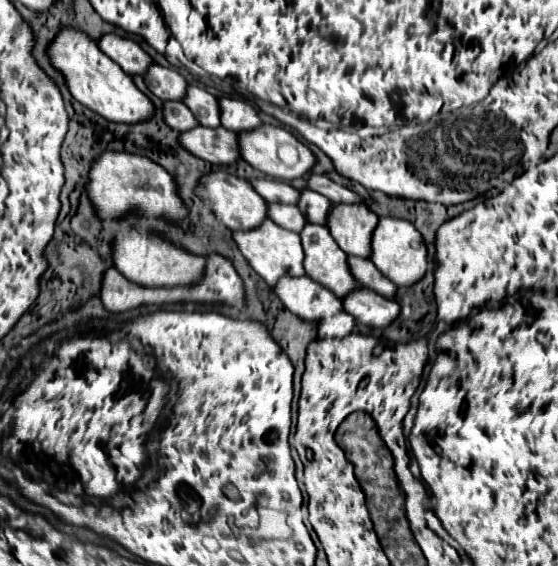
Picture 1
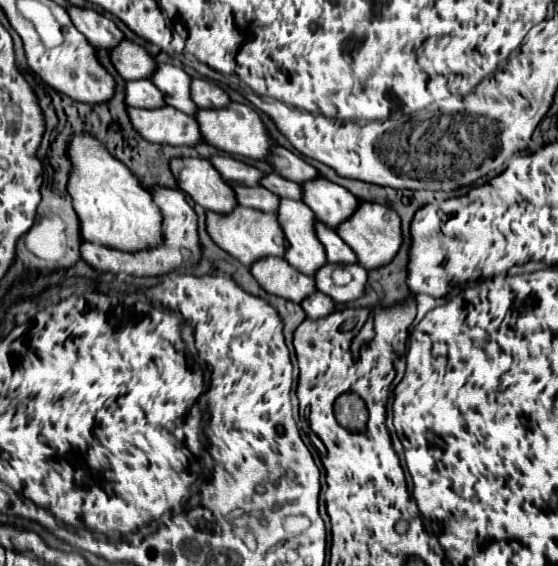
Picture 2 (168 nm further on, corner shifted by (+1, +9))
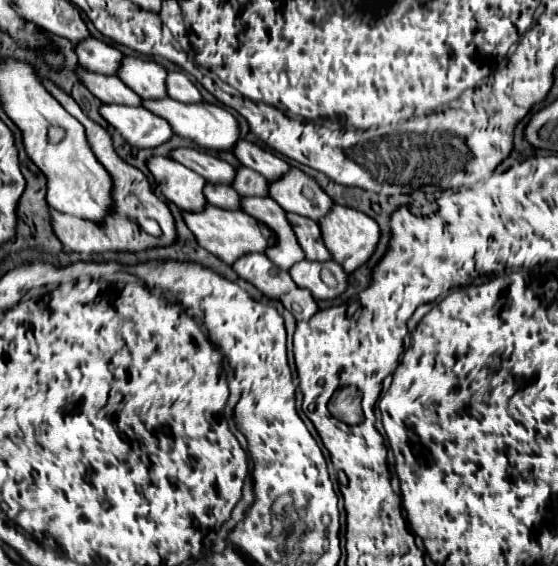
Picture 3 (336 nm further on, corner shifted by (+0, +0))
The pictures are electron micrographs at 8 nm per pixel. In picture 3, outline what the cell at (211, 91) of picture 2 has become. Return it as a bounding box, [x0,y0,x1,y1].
[167,72,201,102]

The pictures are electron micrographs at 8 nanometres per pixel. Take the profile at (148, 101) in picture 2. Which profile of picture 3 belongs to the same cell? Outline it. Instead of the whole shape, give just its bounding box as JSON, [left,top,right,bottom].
[75,66,141,106]

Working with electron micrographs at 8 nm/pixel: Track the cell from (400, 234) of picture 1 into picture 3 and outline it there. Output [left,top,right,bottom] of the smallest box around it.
[319,204,379,272]

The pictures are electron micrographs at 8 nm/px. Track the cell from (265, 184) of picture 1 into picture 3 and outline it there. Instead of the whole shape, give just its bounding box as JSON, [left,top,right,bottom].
[169,148,235,184]

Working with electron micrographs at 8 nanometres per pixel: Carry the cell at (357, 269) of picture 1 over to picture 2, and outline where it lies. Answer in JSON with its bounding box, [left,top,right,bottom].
[316,221,358,265]

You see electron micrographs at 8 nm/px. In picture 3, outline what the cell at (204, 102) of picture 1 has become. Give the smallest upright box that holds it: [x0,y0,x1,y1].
[117,56,165,98]

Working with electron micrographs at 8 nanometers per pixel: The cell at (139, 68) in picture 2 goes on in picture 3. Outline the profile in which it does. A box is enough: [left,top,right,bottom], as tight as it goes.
[73,36,123,74]

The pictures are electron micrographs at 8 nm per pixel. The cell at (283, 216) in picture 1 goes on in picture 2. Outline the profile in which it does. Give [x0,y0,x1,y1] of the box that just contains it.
[234,185,280,213]

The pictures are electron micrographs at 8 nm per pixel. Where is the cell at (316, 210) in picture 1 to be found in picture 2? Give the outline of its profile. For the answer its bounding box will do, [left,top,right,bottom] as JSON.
[264,173,304,201]

